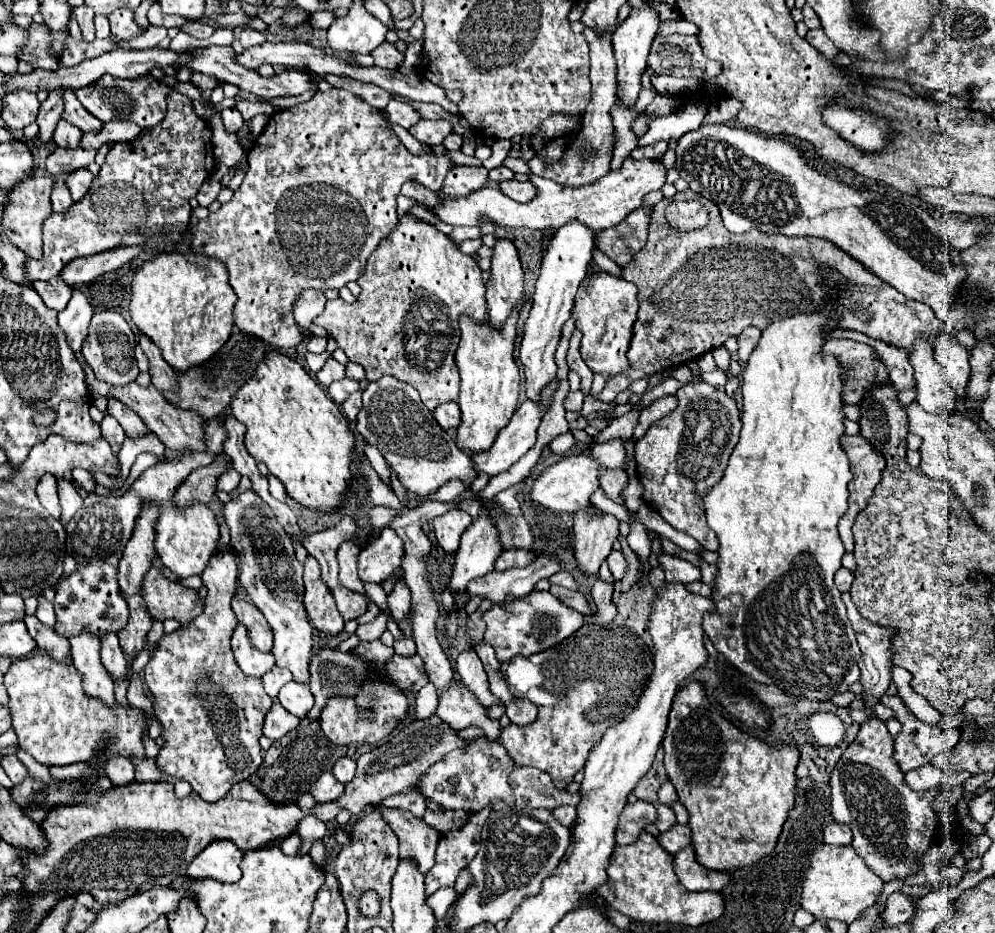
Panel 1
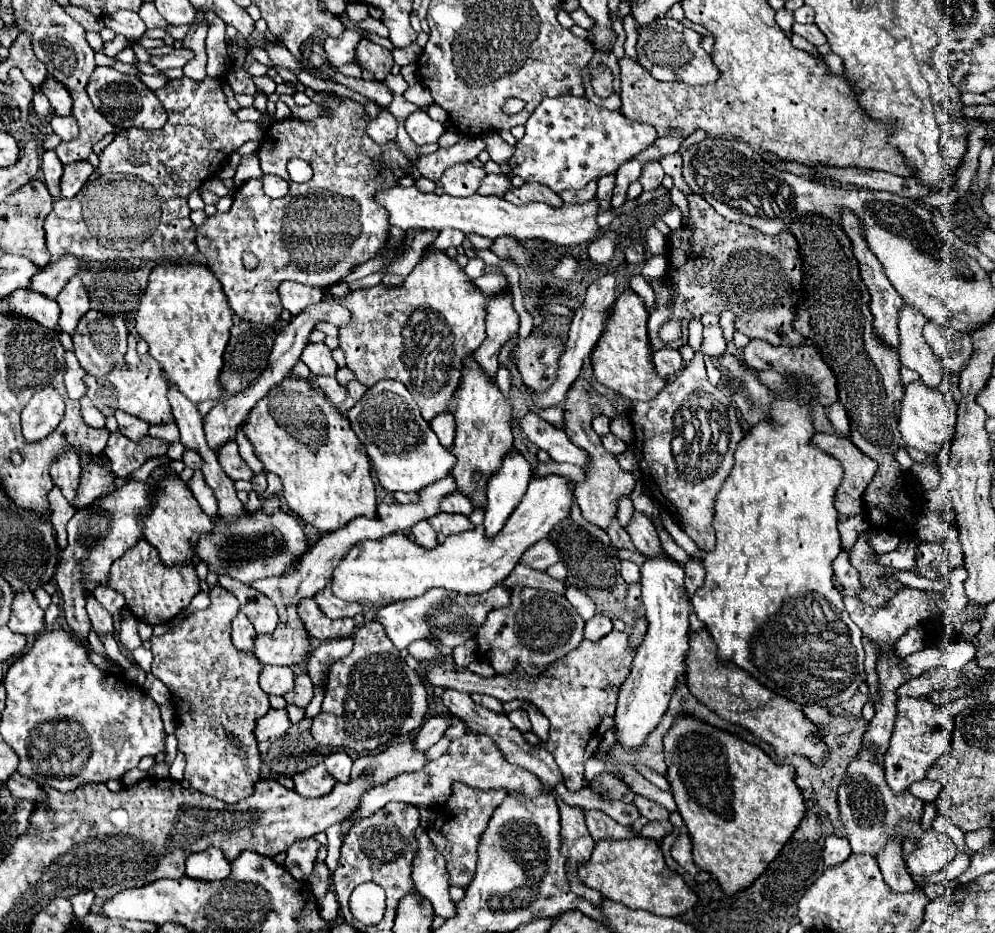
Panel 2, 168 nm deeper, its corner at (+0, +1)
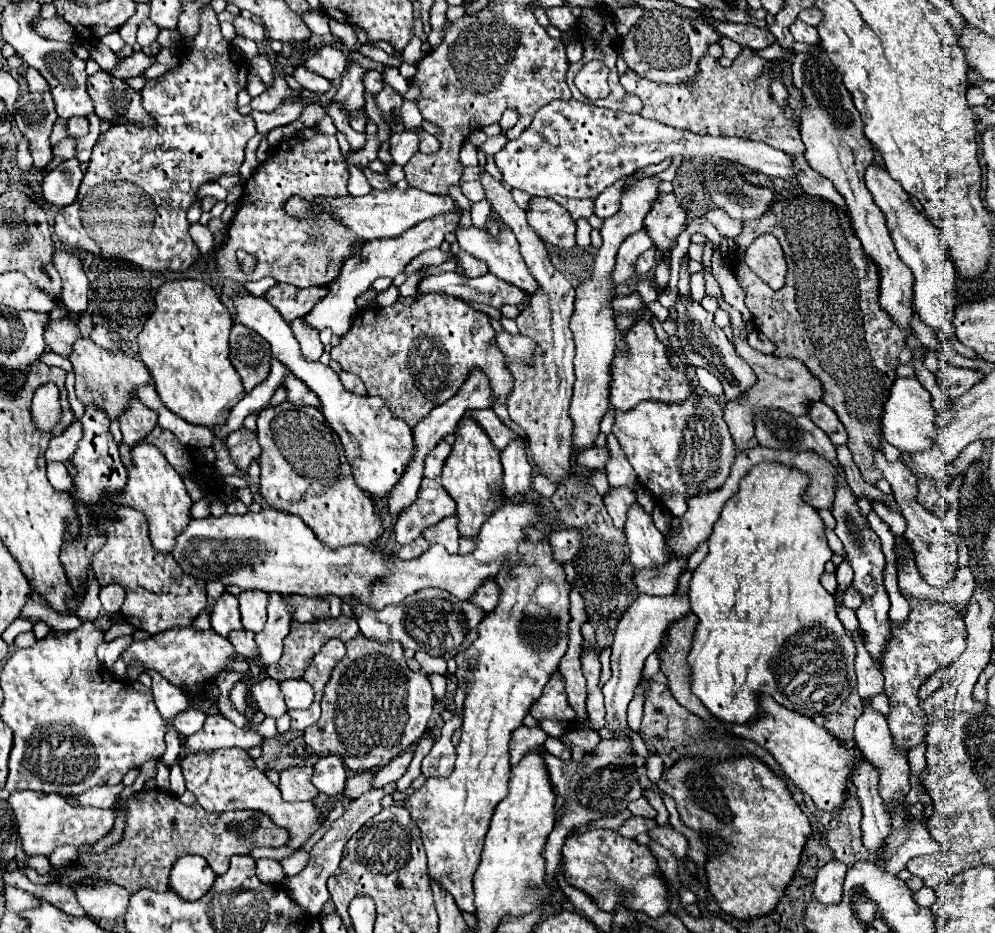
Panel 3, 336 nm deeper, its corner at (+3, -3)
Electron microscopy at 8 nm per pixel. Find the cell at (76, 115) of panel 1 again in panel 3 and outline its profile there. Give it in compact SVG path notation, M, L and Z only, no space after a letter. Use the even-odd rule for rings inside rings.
M27 68L25 78L27 78L31 92L49 92L49 84L45 82L45 78L35 68Z

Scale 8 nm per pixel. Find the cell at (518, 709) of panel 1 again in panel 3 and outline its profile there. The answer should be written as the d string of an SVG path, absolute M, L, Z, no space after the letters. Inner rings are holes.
M521 726L513 732L511 742L509 742L509 754L511 754L511 764L517 764L527 750L543 744L547 740L547 734L541 728L527 728Z

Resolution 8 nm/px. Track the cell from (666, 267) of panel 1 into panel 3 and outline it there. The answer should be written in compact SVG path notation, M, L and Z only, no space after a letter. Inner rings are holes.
M761 234L745 252L745 262L749 268L773 290L781 290L785 284L787 262L781 244L771 234Z

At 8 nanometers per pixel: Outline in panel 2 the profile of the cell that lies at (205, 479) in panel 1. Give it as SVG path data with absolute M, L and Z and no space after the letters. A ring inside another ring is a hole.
M234 440L226 442L220 450L218 450L218 462L224 468L226 476L230 480L250 480L252 472L248 470L248 466L244 464L244 460L238 454L238 444Z

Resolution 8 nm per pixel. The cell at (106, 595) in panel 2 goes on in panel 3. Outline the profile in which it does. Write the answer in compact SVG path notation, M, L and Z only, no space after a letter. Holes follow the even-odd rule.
M119 584L101 586L99 600L101 600L103 608L105 608L109 614L115 614L115 612L121 610L121 604L125 602L125 590L123 590Z

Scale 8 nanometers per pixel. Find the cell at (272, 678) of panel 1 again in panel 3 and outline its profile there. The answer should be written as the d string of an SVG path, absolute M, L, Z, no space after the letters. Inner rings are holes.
M265 678L265 680L259 680L257 684L253 684L251 696L257 704L257 710L261 710L265 716L279 718L287 712L285 700L279 690L279 682L273 678Z

